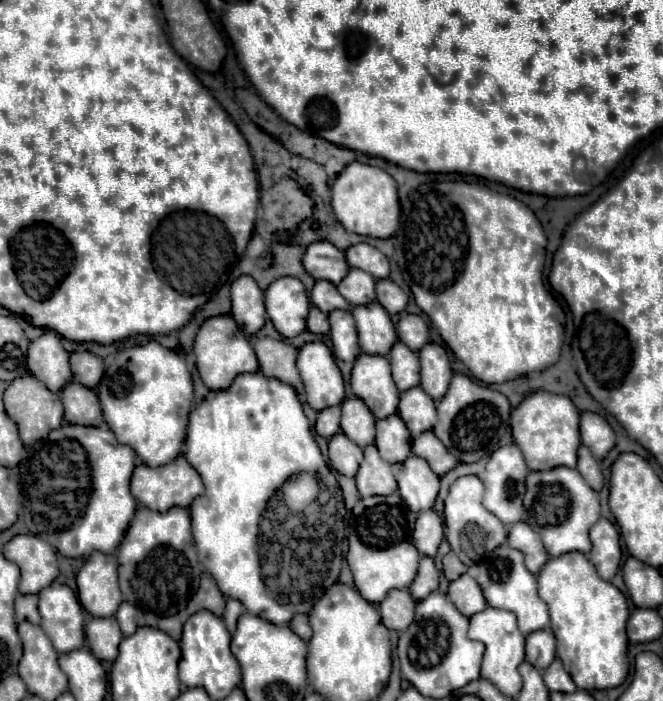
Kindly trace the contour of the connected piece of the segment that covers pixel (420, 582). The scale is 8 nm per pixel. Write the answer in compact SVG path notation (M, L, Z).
M422 556L416 580L410 584L412 598L414 600L424 600L424 596L428 596L434 590L438 590L438 570L436 570L432 558Z

